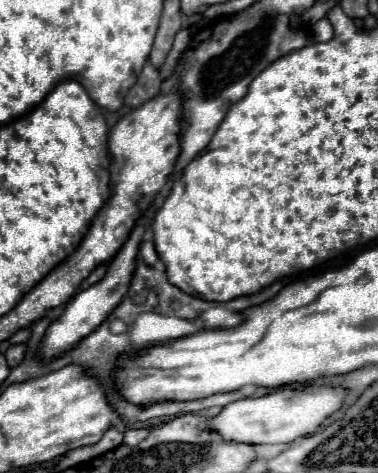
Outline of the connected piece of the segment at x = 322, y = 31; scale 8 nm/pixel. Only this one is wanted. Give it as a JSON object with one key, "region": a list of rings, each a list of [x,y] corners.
{"region":[[[322,18],[312,27],[314,40],[318,42],[328,42],[334,36],[334,30],[331,24],[328,24],[328,19]]]}

